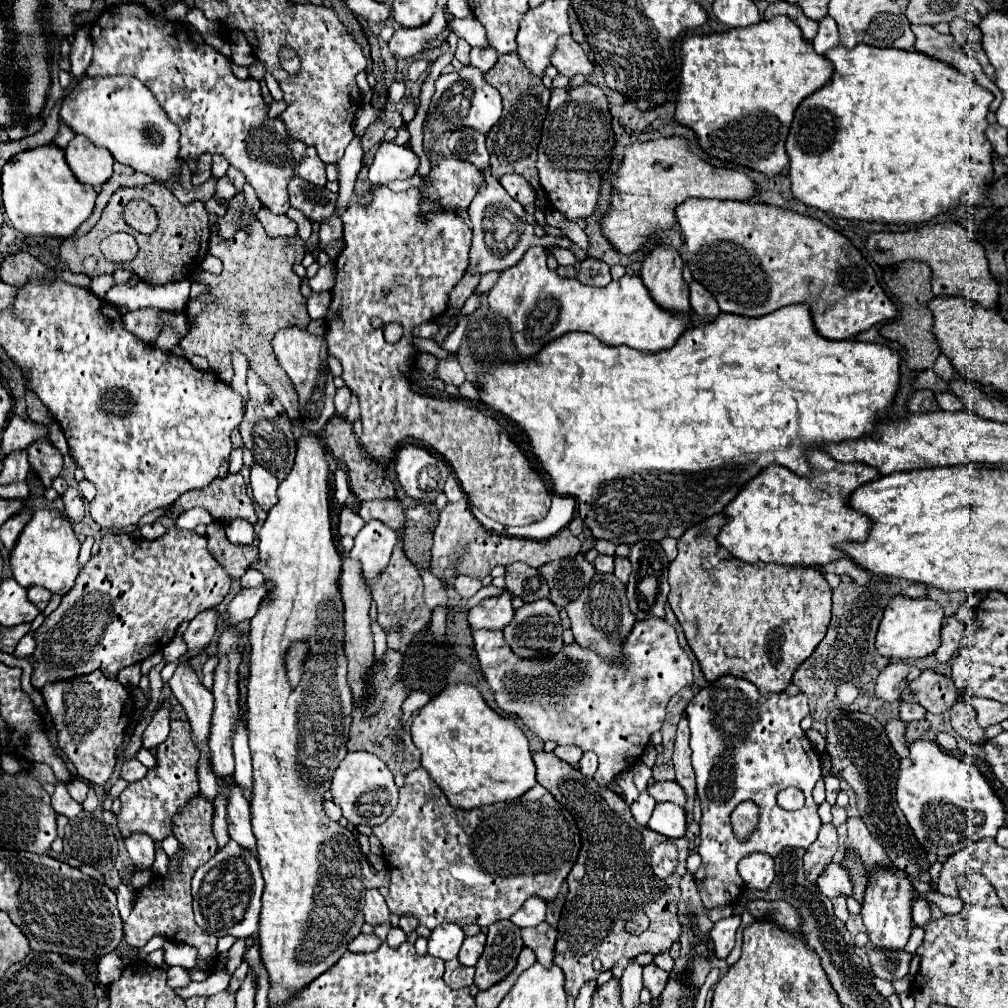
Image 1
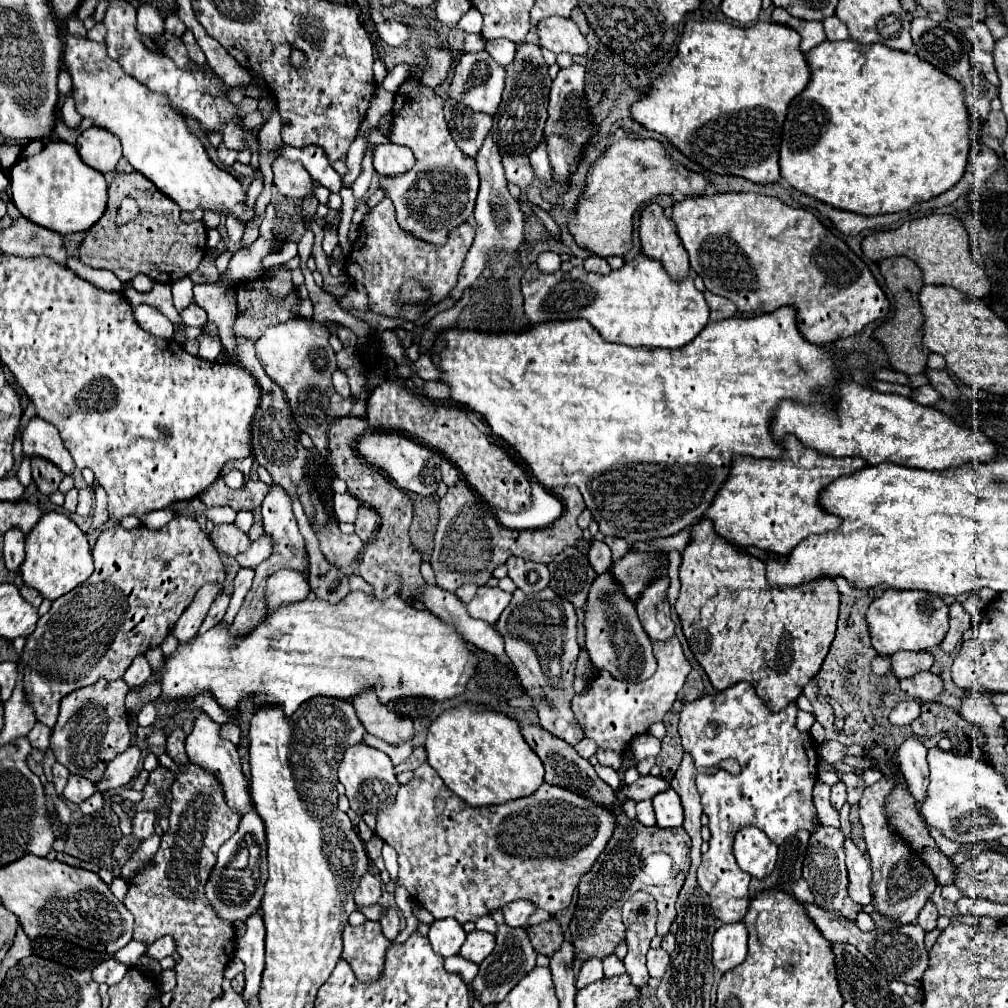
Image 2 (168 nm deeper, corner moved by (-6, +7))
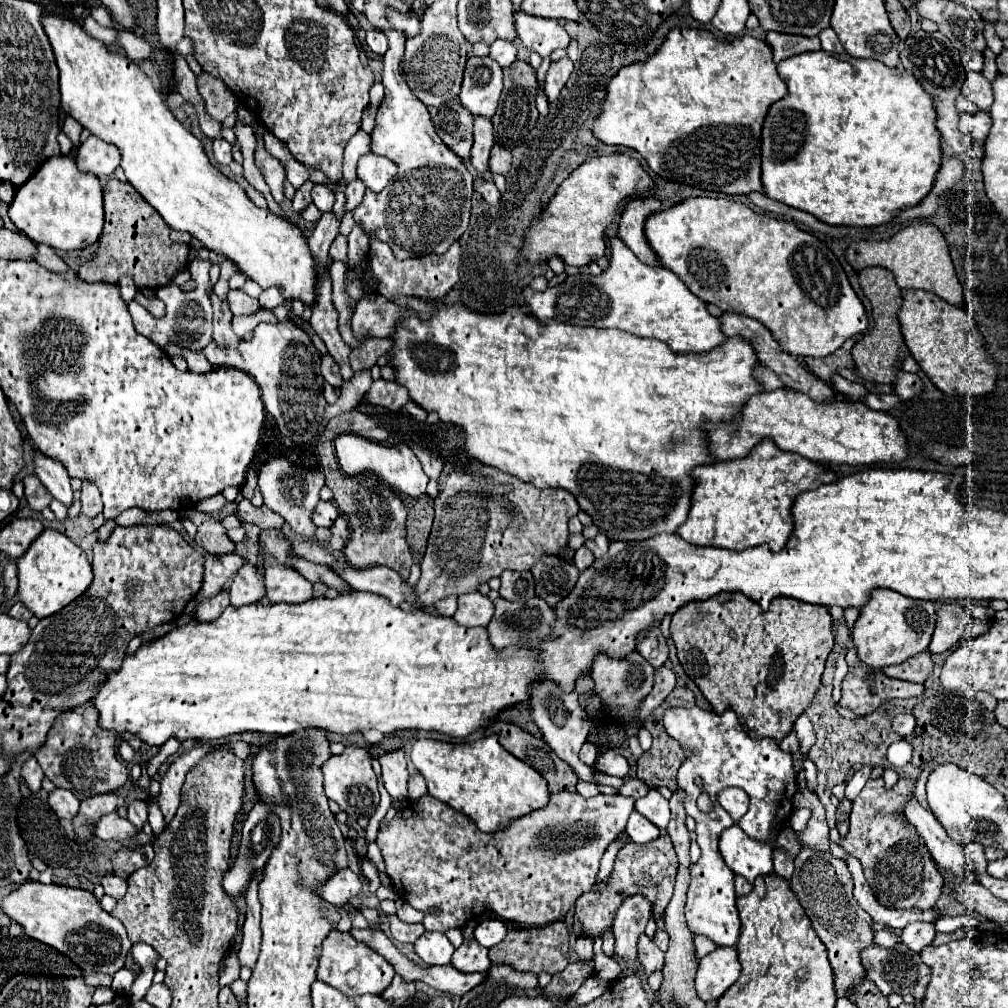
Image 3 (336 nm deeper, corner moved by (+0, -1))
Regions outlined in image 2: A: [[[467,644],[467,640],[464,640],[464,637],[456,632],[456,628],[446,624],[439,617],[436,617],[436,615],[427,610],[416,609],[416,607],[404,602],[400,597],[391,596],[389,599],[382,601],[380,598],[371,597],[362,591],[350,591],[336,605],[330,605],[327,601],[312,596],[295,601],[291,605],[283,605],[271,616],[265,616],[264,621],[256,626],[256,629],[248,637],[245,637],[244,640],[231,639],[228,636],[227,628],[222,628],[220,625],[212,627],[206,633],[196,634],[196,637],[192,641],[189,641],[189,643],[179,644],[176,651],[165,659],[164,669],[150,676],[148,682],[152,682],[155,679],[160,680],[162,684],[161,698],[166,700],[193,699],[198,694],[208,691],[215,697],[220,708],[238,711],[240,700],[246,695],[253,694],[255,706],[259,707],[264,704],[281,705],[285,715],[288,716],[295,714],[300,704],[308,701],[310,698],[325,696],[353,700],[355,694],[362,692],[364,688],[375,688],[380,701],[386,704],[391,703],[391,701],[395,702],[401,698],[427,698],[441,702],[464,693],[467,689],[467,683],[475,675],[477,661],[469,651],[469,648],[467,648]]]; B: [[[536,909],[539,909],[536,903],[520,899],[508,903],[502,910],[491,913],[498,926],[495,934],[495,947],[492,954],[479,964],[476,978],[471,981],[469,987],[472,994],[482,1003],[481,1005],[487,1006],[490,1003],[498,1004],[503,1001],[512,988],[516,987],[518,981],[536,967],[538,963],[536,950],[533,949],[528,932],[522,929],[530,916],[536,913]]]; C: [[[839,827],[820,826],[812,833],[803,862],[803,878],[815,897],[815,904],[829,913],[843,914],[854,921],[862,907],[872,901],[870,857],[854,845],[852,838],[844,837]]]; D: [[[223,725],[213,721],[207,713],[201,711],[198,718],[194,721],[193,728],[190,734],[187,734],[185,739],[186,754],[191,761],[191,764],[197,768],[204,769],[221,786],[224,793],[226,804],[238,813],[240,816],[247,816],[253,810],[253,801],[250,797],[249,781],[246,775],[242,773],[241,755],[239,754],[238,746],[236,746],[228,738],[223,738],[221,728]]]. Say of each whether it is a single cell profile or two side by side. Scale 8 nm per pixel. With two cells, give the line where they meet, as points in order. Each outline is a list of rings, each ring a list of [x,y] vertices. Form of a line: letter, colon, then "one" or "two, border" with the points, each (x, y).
A: one
B: two, border (502, 910), (502, 916), (508, 924), (521, 927)
C: two, border (845, 837), (843, 844), (844, 864), (848, 882), (846, 894), (862, 906)
D: one

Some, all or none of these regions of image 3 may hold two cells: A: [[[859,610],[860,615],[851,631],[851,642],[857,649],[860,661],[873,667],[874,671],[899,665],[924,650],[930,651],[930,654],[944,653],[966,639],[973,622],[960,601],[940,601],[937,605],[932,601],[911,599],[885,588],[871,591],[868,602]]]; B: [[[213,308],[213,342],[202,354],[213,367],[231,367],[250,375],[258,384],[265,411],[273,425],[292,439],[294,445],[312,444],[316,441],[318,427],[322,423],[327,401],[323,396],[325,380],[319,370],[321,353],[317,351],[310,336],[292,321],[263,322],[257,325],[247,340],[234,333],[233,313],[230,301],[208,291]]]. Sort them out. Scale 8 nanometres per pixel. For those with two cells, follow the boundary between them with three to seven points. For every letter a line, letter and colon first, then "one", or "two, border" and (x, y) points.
A: two, border (936, 604), (936, 618), (927, 649)
B: two, border (241, 338), (233, 345), (213, 342)

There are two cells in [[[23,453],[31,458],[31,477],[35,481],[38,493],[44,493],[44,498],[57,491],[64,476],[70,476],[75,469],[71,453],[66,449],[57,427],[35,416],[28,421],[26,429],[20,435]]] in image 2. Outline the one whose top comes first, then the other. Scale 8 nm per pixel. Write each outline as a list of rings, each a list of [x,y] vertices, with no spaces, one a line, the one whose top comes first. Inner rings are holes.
[[[38,416],[32,417],[26,429],[22,431],[20,439],[22,439],[23,453],[30,458],[43,457],[52,461],[61,472],[65,473],[65,476],[73,473],[75,469],[73,457],[66,449],[57,427],[52,423]]]
[[[43,457],[31,458],[31,477],[35,481],[38,493],[44,493],[44,498],[57,491],[65,473],[52,461]]]

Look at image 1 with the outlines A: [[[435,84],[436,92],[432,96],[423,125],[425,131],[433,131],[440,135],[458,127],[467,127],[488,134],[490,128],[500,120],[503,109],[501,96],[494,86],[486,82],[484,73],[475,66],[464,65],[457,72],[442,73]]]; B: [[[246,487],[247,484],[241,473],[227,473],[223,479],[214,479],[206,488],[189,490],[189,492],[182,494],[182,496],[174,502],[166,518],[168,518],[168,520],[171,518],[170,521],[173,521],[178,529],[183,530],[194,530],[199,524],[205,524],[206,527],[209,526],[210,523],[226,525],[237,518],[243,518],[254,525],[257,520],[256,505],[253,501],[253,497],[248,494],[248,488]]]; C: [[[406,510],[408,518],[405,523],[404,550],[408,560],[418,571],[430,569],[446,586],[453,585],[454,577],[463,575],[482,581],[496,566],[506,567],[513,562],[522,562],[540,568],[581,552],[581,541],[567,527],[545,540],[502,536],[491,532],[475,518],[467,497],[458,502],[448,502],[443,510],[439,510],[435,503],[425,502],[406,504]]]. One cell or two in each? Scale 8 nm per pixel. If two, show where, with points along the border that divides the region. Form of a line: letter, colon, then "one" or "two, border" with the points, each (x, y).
A: one
B: two, border (173, 521), (185, 509), (201, 506), (215, 522)
C: two, border (439, 510), (437, 523), (432, 532), (429, 568)

